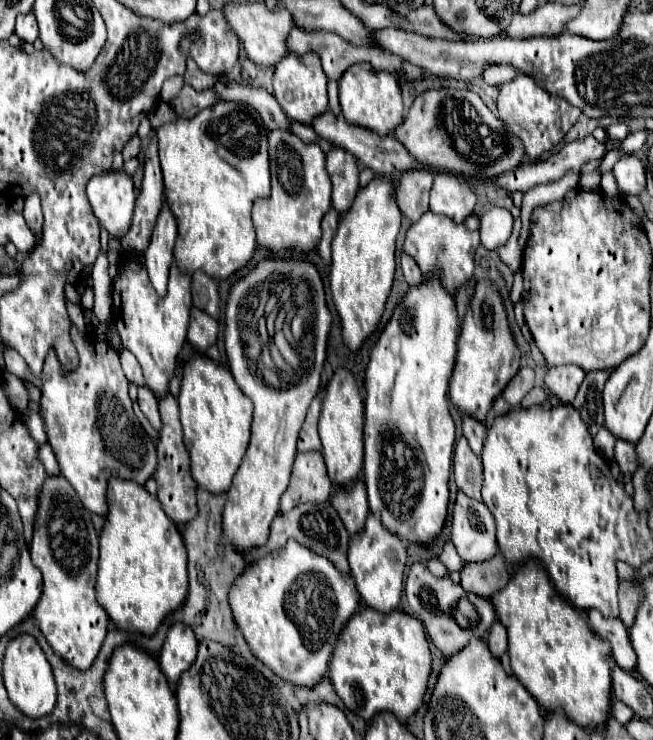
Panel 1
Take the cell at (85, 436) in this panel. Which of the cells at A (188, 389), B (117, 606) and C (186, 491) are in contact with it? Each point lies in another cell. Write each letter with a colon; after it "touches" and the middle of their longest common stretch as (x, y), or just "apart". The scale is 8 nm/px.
A: apart
B: touches (120, 478)
C: touches (155, 457)

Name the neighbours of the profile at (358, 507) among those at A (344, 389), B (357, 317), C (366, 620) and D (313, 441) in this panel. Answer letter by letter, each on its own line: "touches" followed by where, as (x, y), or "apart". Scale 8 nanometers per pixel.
A: touches (348, 488)
B: apart
C: apart
D: apart

